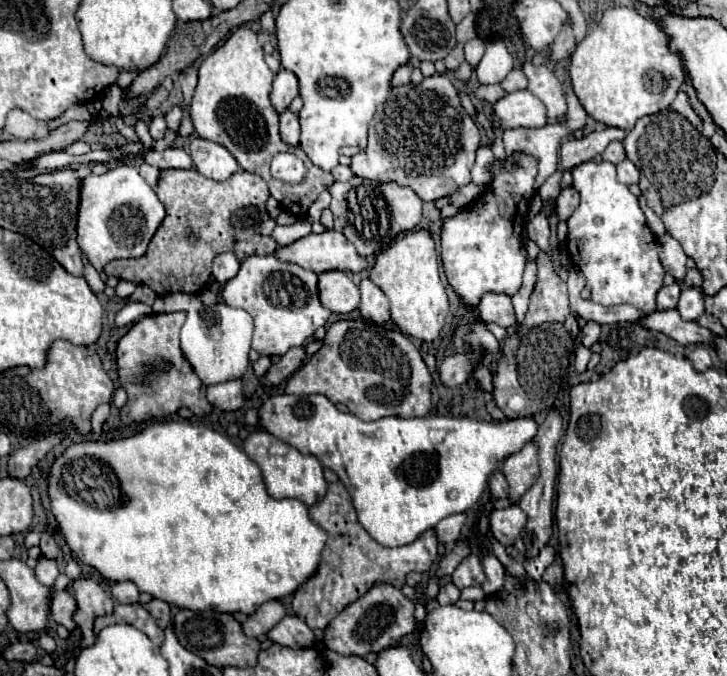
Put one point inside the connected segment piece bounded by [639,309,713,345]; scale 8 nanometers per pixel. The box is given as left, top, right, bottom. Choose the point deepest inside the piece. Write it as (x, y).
(684, 332)

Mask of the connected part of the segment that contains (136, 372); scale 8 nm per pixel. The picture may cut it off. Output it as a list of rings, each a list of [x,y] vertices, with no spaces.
[[[151,313],[139,319],[117,345],[119,383],[127,391],[127,403],[121,407],[121,421],[141,423],[149,419],[163,419],[187,407],[193,415],[205,417],[211,413],[211,403],[205,397],[205,385],[195,375],[189,361],[179,347],[179,331],[185,321],[183,313]]]

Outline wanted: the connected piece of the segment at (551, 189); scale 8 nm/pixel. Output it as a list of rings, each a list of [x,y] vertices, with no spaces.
[[[561,169],[559,171],[555,171],[543,185],[541,185],[541,189],[539,189],[539,195],[541,195],[541,199],[543,201],[547,201],[547,199],[555,199],[557,195],[559,195],[559,181],[561,181]]]

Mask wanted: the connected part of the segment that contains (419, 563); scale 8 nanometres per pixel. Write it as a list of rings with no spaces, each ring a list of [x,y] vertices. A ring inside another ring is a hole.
[[[331,483],[327,487],[327,495],[321,499],[321,503],[309,509],[309,515],[311,521],[323,527],[327,533],[327,543],[323,547],[317,573],[311,575],[311,579],[307,579],[307,583],[303,583],[303,587],[293,593],[293,611],[311,629],[325,629],[337,613],[365,595],[375,583],[391,583],[393,587],[403,587],[407,573],[429,571],[437,559],[439,541],[435,529],[427,531],[427,535],[419,535],[415,543],[395,549],[383,547],[371,539],[371,535],[357,521],[353,501],[341,483]]]

